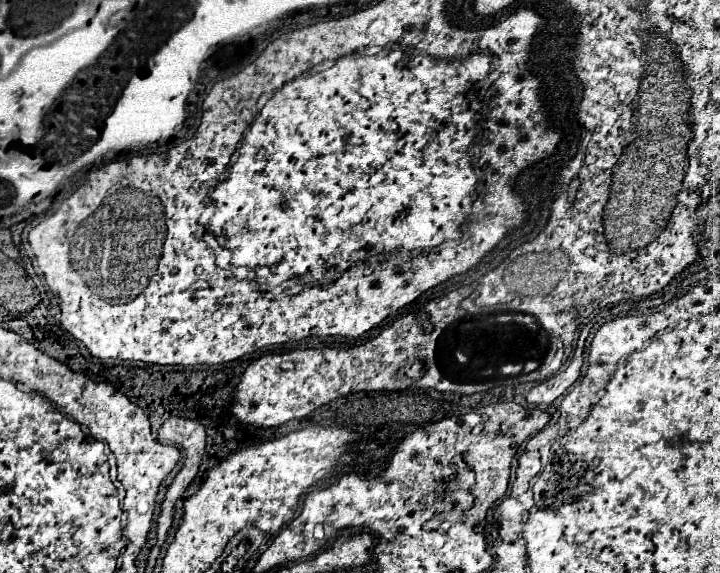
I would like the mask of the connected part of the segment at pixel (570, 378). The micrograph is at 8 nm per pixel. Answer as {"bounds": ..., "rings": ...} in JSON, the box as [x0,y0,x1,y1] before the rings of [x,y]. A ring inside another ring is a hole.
{"bounds":[526,318,594,406],"rings":[[[594,318],[581,329],[577,340],[576,354],[574,354],[572,362],[568,364],[568,368],[562,368],[562,370],[558,370],[552,378],[536,384],[536,386],[528,392],[528,396],[526,396],[526,400],[528,400],[530,404],[536,404],[536,406],[538,406],[538,404],[550,404],[550,402],[554,402],[558,396],[566,394],[566,390],[576,382],[576,378],[580,376],[583,365],[585,341],[590,333],[590,329],[594,325],[593,320]]]}

